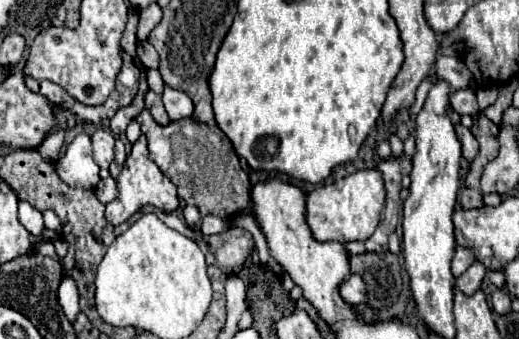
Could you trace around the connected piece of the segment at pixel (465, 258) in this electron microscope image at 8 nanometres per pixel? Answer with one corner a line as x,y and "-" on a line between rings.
457,246
455,256
453,256
453,264
451,264
453,276
455,276
455,278
461,276
473,262
475,262
475,254
473,254
469,248
461,248
461,246

